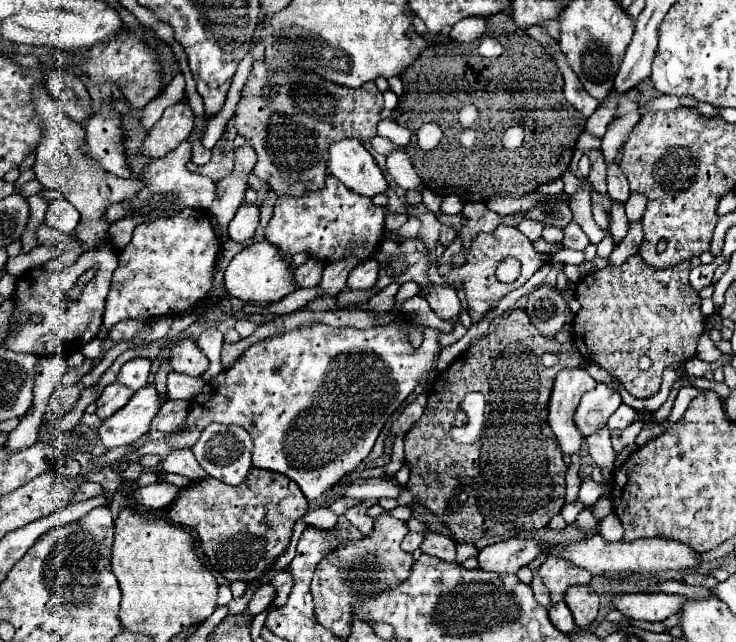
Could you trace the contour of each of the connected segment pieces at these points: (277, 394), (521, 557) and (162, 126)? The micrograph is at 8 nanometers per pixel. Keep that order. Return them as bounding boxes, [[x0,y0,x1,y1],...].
[[169,317,441,499],[477,537,541,573],[141,99,195,159]]

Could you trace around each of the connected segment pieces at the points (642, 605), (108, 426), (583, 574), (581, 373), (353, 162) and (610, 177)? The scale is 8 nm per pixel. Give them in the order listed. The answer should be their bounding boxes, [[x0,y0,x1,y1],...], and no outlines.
[[613,593,681,621],[99,383,161,449],[539,555,593,603],[547,369,597,455],[327,139,387,195],[607,165,629,203]]

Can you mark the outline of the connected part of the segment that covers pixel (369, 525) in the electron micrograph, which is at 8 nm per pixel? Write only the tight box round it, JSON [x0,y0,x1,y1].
[345,499,378,535]

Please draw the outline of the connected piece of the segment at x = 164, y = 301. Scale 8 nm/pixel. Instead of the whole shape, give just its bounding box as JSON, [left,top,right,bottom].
[103,209,221,331]

